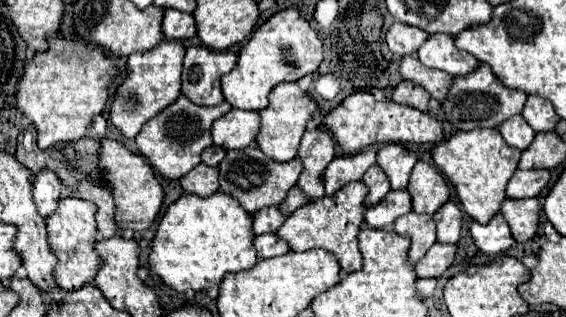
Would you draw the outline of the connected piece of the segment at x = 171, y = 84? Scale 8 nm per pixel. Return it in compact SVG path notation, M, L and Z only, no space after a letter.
M163 40L151 52L135 52L127 60L127 78L117 88L111 120L123 132L125 138L135 138L141 126L159 114L163 108L173 104L181 96L181 68L183 68L185 46L177 40Z

